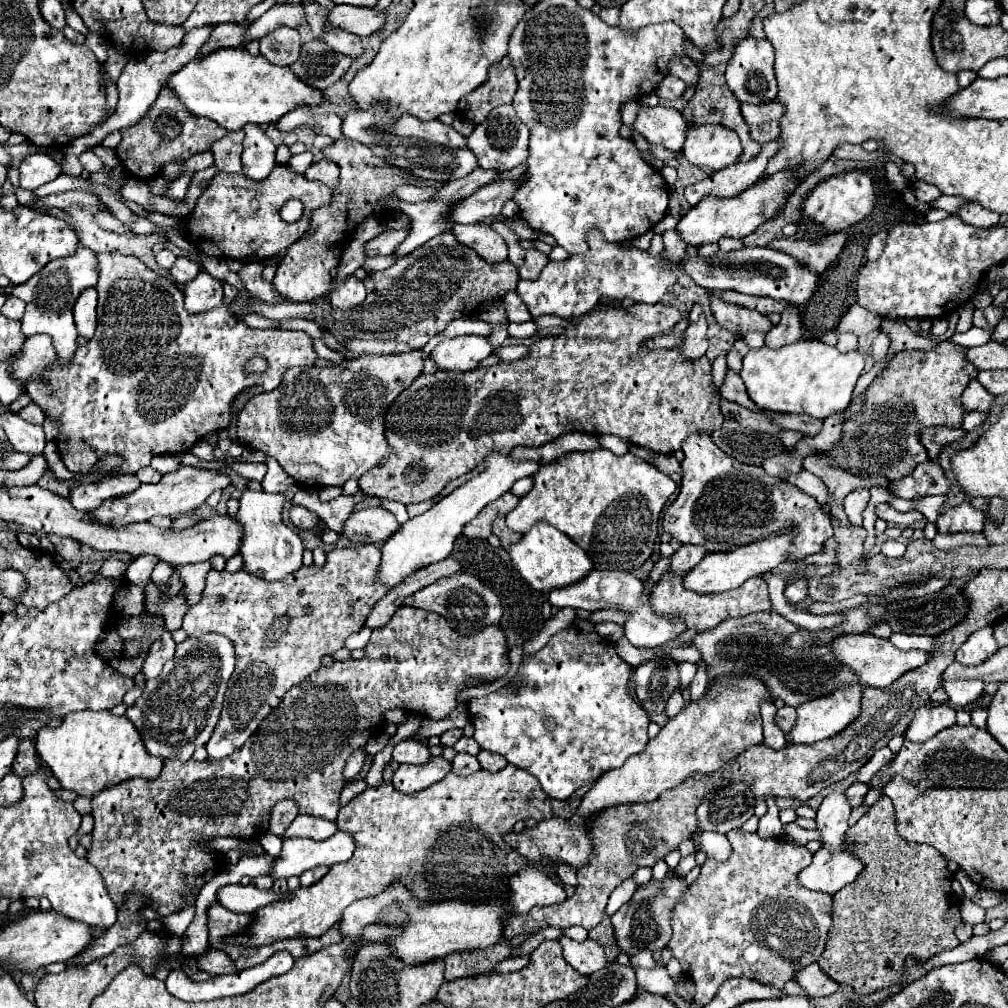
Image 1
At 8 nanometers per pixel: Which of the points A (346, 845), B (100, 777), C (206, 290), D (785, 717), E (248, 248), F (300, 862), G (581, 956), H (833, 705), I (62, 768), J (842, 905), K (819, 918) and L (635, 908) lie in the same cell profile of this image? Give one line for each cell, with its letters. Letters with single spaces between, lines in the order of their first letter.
A F
B I
C
D
E
G
H
J
K
L

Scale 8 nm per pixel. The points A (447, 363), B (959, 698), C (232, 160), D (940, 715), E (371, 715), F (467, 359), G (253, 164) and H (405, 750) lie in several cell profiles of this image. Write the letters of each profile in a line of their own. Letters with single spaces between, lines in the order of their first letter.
A F
B
C
D
E
G
H

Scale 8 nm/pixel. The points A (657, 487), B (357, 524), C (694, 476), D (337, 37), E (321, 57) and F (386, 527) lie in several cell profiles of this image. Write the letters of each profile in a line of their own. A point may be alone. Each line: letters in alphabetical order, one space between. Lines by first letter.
A
B F
C
D
E

